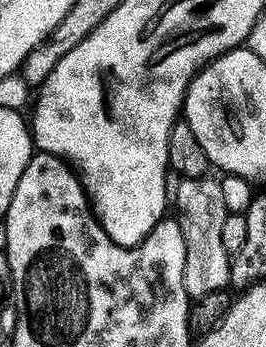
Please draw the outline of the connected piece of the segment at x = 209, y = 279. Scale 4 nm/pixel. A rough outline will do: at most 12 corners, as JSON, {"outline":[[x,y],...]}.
{"outline":[[179,179],[172,192],[184,234],[191,301],[226,288],[220,179]]}

